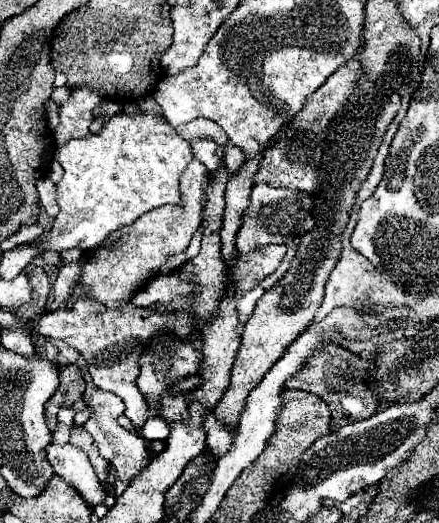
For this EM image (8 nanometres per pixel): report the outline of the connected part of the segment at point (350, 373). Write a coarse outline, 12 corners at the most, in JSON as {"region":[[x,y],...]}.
{"region":[[327,344],[287,388],[331,410],[331,430],[379,412],[375,364]]}

